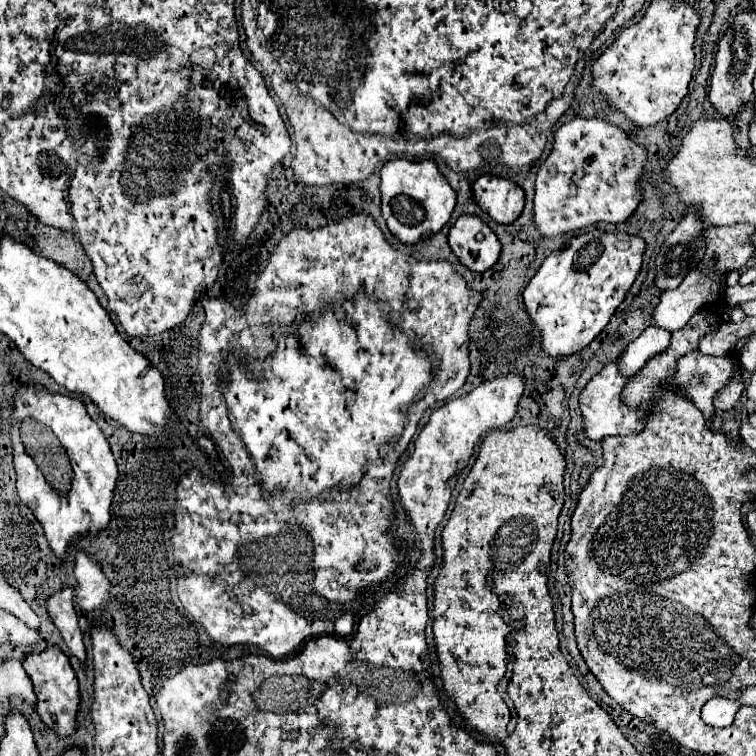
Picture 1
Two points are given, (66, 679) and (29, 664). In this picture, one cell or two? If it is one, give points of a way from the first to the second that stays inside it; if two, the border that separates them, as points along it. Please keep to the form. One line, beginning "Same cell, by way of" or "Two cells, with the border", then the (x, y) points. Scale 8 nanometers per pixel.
Same cell, by way of (41, 667)

